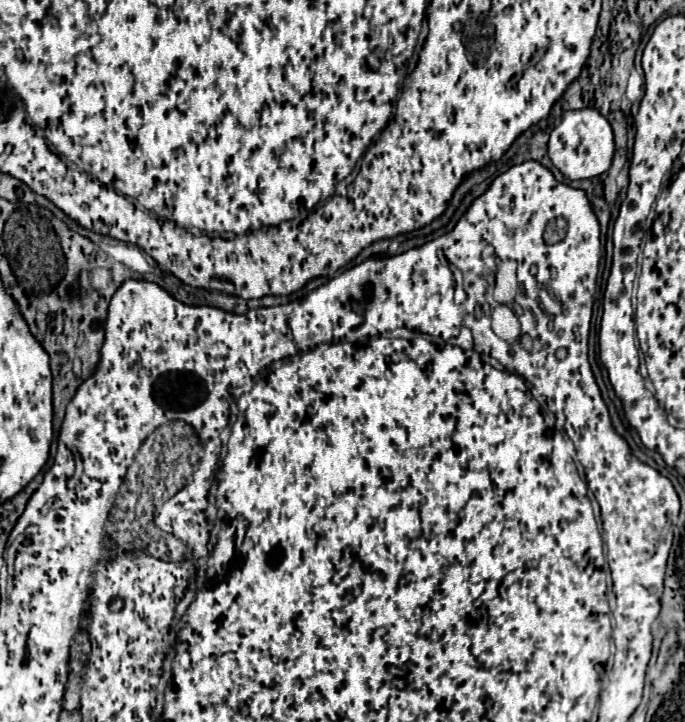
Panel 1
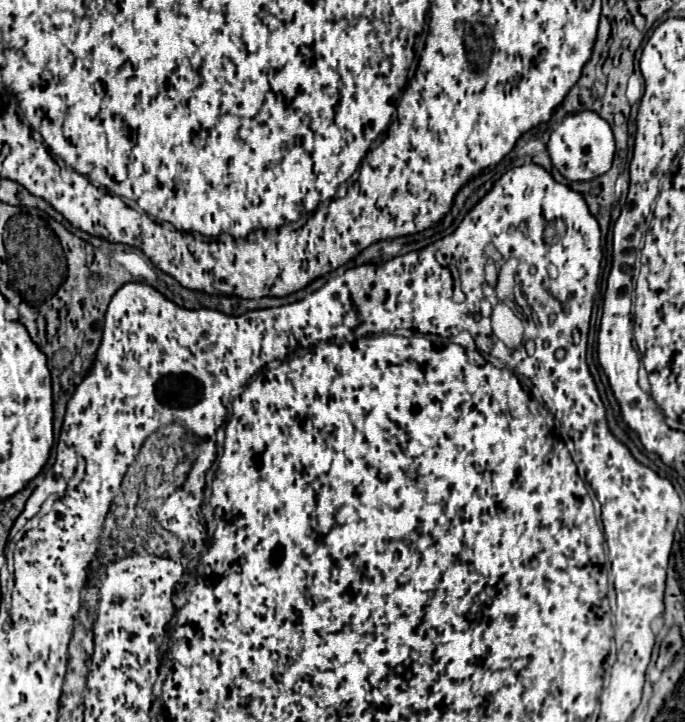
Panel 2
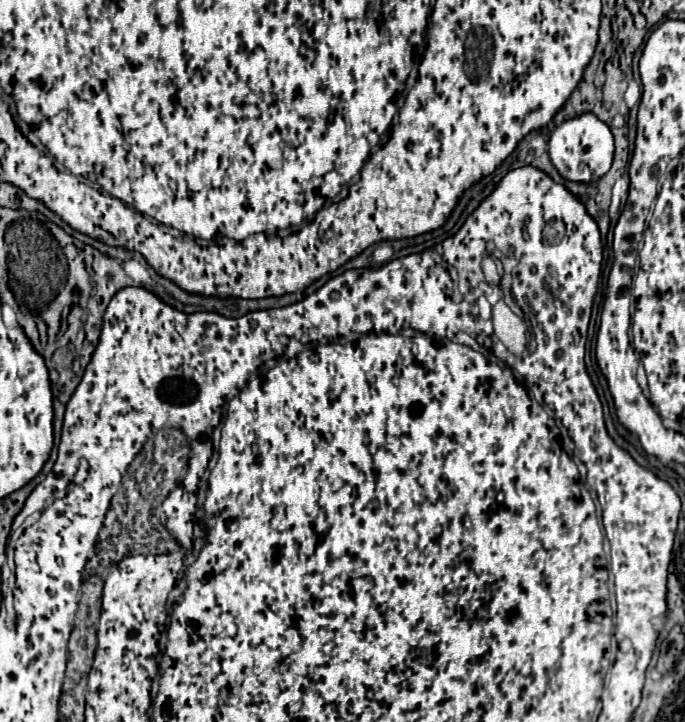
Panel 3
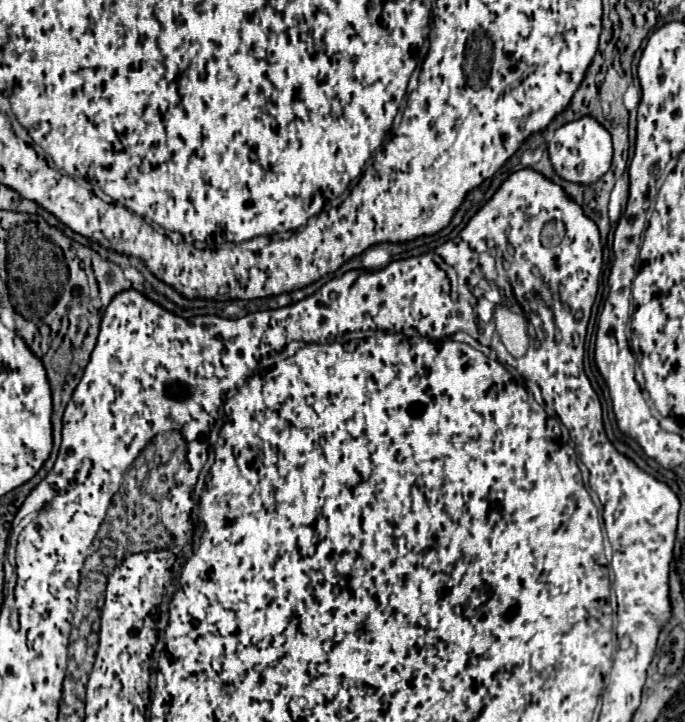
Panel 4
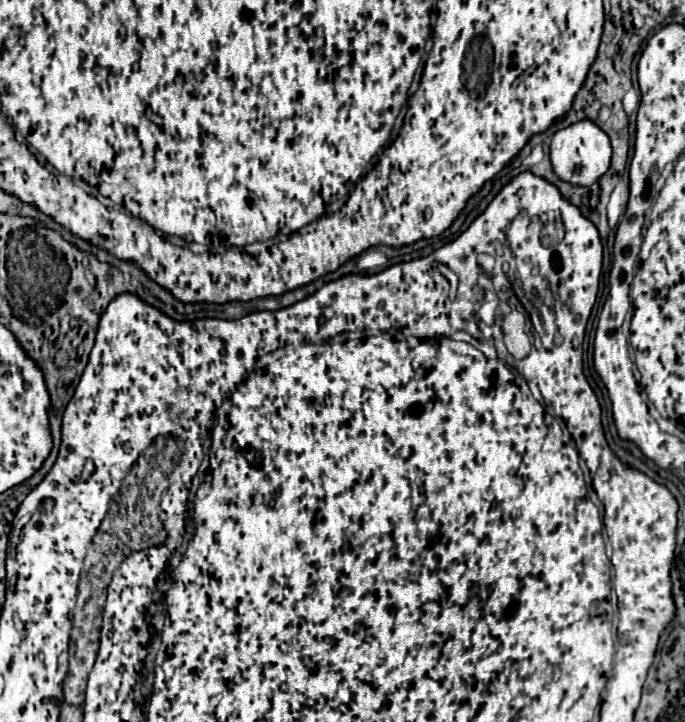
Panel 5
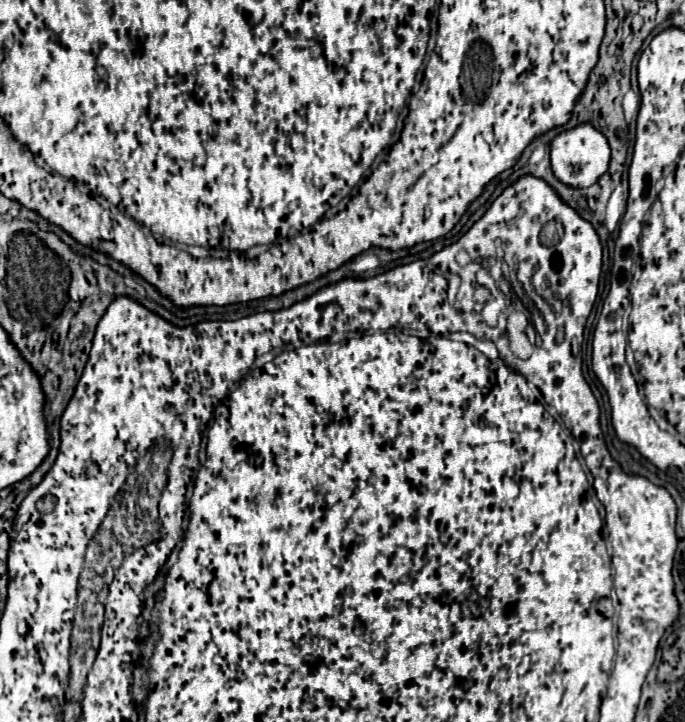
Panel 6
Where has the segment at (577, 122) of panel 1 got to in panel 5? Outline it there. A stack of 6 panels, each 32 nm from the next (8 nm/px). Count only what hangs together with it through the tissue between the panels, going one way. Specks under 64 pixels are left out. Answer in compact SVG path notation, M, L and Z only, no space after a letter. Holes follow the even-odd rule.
M580 120L576 124L570 124L568 128L558 130L550 142L550 160L552 160L554 172L564 182L570 182L576 186L592 186L610 168L610 158L612 158L610 138L592 120Z

